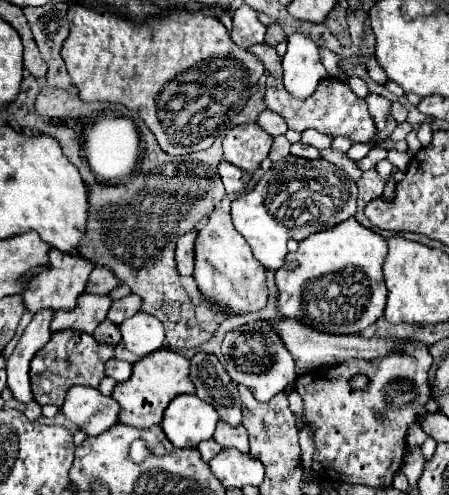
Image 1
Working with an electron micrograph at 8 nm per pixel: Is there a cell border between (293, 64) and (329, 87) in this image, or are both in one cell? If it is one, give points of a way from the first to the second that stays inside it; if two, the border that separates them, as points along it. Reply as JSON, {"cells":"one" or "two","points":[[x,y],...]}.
{"cells":"two","points":[[283,57],[283,73],[281,77],[286,90],[296,98],[308,99],[316,91],[318,84],[324,78],[329,77]]}

